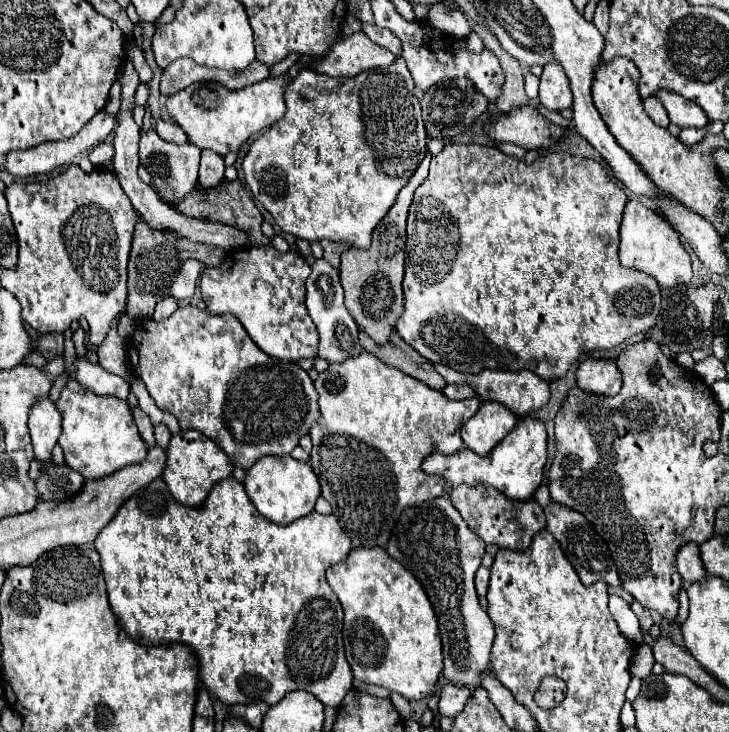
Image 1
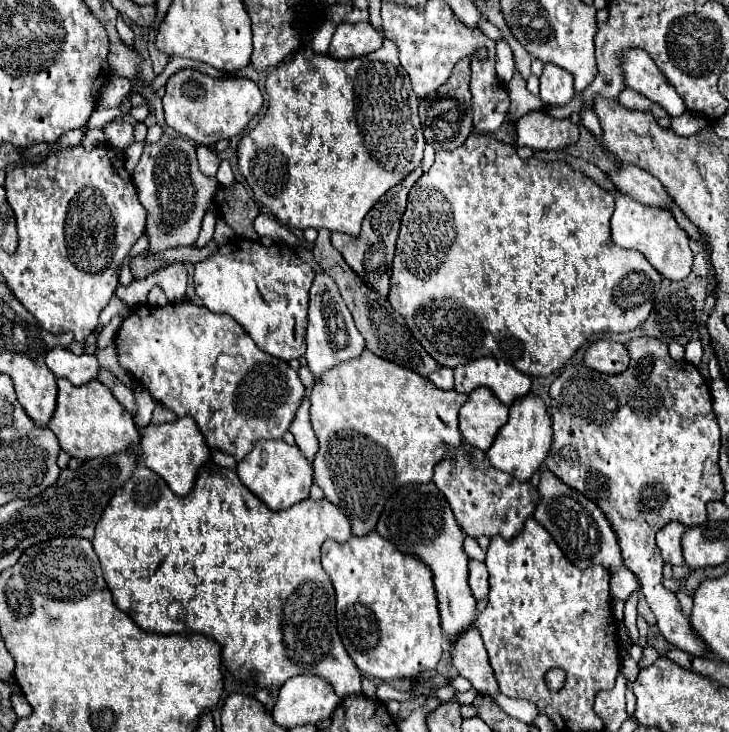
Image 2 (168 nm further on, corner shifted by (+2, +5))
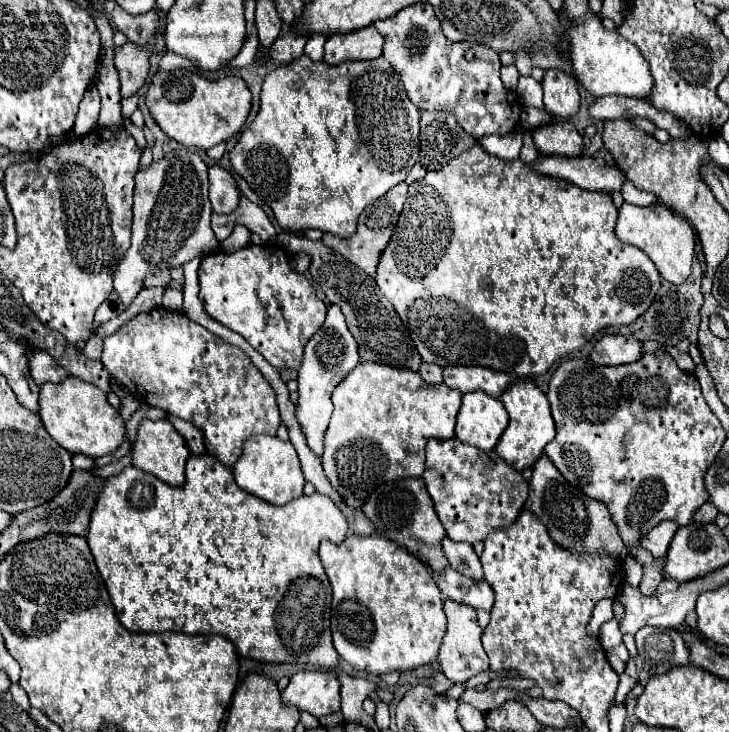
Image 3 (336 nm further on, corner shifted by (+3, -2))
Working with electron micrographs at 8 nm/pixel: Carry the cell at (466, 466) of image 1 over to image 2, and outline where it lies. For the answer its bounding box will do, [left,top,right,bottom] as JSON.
[485,395,553,483]

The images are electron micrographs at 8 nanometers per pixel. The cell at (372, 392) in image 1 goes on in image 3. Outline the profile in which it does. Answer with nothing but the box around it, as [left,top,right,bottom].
[322,362,462,508]

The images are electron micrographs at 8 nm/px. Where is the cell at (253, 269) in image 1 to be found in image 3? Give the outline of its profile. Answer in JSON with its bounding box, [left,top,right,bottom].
[200,244,326,370]

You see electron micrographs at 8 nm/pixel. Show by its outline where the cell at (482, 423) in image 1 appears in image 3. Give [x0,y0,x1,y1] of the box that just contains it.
[456,392,508,452]

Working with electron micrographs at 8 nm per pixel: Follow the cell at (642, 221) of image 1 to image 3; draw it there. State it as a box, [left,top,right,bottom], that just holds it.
[616,202,694,284]

